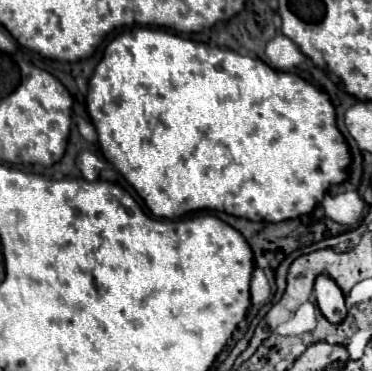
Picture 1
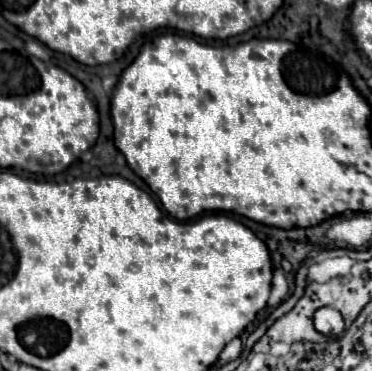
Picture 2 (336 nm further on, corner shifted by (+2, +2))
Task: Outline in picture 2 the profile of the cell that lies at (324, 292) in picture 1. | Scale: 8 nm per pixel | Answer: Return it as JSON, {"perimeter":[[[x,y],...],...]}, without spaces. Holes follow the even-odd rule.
{"perimeter":[[[321,307],[315,311],[315,329],[323,335],[341,335],[345,329],[345,323],[337,309]]]}

